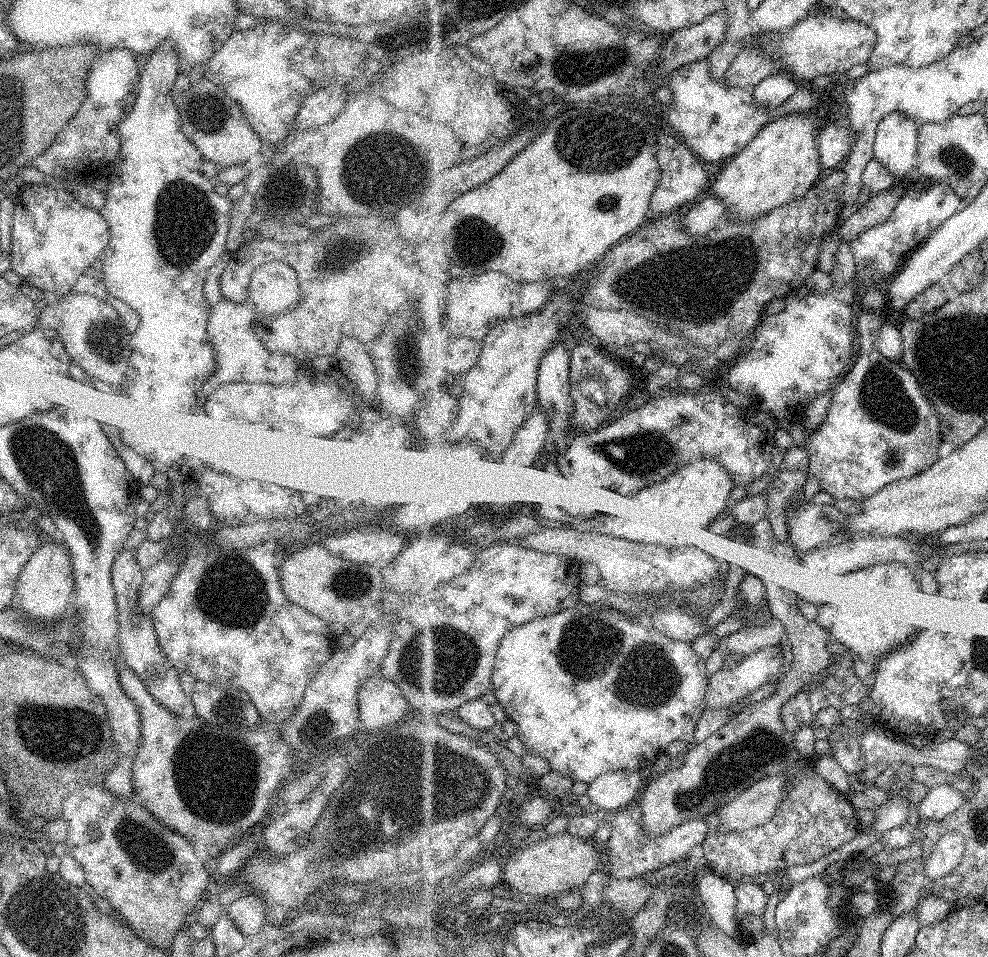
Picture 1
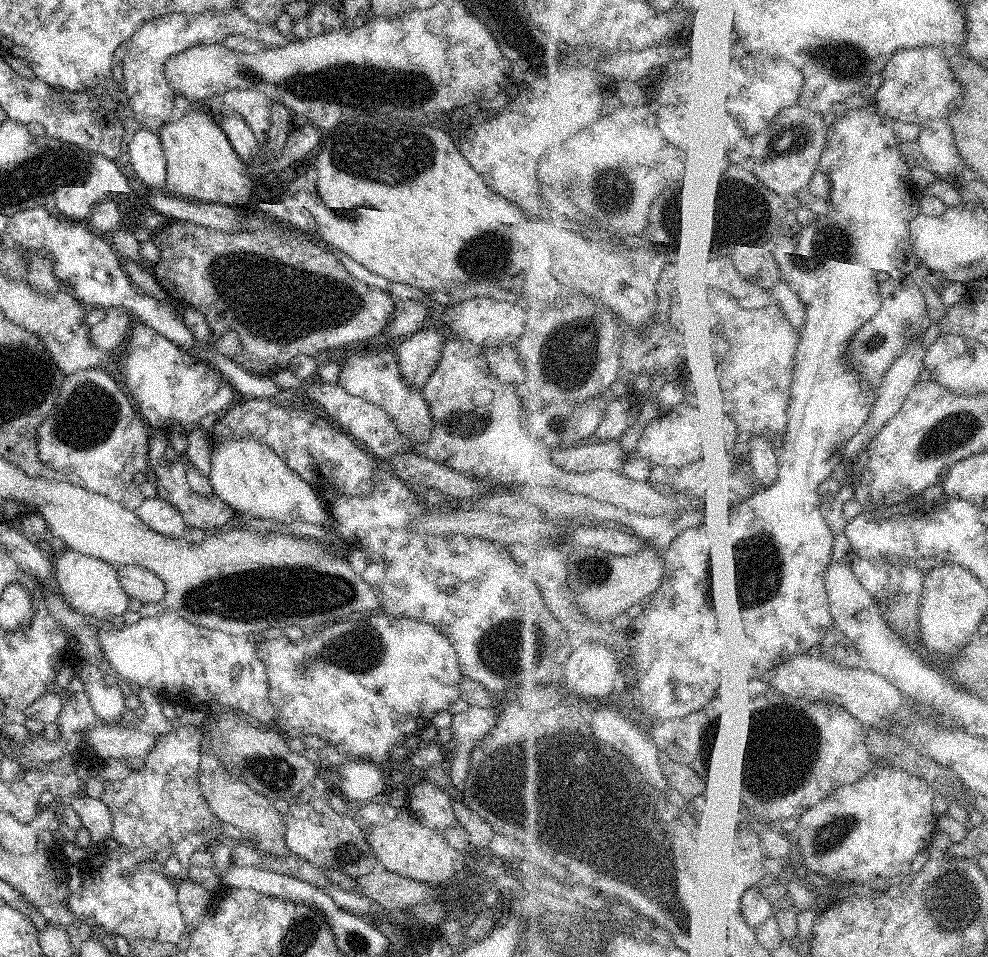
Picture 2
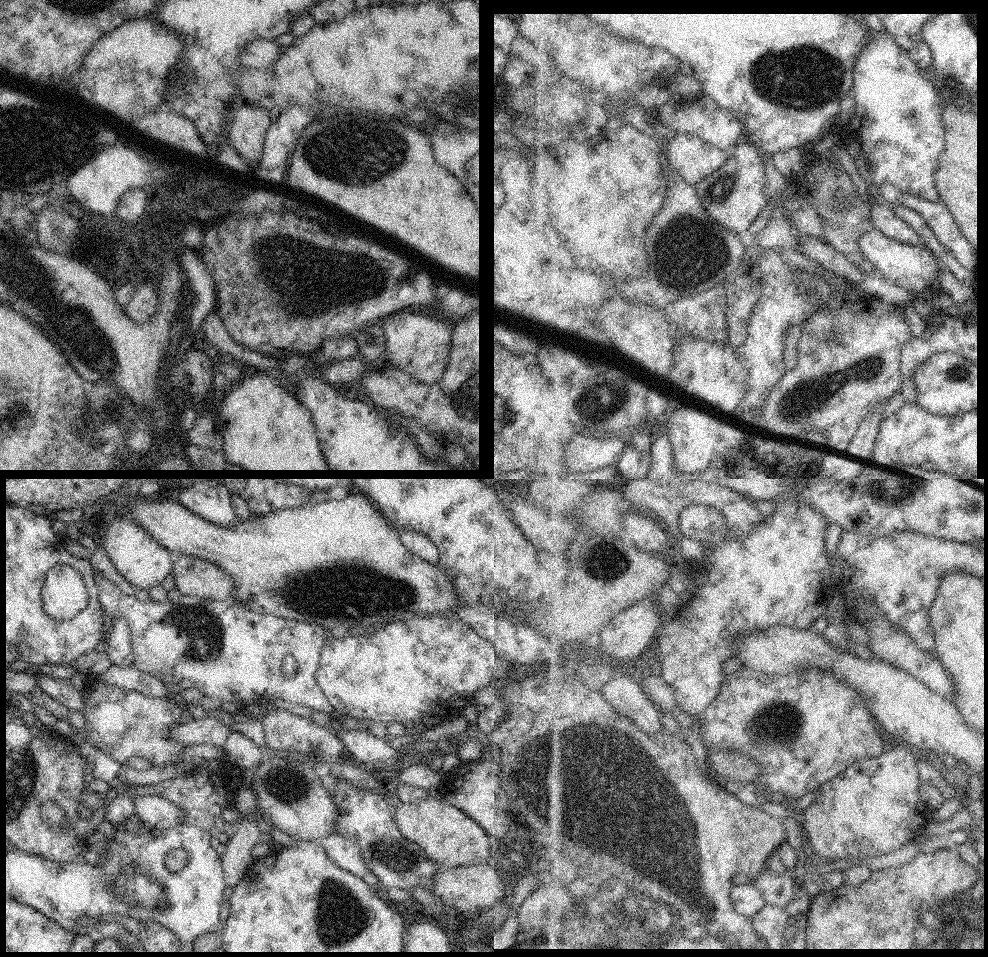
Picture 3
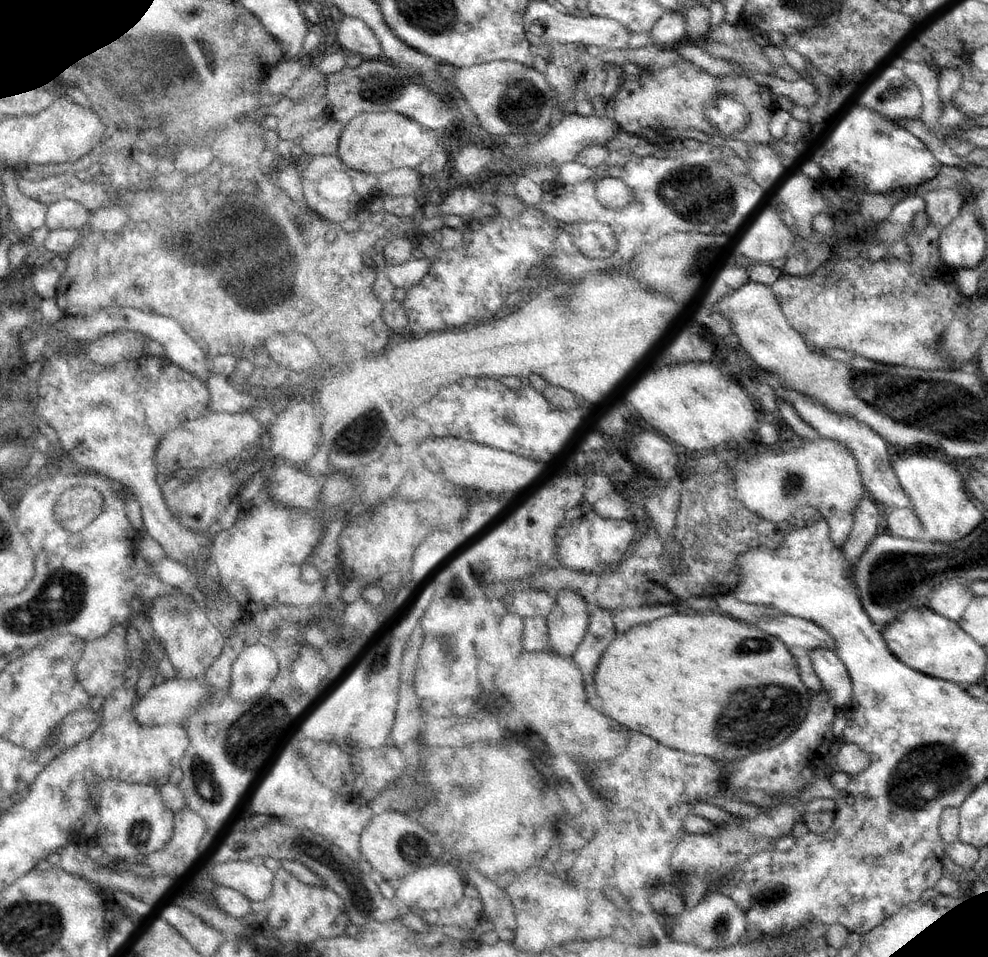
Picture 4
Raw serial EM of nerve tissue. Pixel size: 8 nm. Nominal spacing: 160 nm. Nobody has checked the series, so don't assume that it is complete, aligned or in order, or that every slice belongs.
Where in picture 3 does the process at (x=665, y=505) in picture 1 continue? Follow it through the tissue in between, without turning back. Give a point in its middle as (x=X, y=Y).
(x=263, y=431)

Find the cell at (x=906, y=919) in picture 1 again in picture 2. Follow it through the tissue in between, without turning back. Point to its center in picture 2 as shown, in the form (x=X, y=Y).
(x=53, y=942)

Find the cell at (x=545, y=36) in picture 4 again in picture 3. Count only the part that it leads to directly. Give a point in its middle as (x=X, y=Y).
(x=151, y=811)

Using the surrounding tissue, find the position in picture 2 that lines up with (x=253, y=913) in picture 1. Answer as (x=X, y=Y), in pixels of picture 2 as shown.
(x=736, y=904)

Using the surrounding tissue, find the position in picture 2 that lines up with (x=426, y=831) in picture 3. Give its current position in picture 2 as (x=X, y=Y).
(x=395, y=838)

